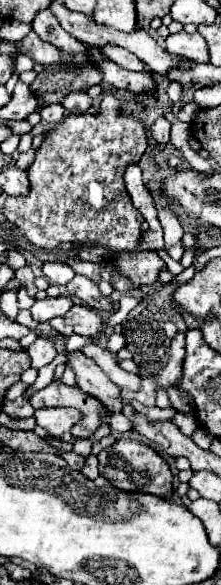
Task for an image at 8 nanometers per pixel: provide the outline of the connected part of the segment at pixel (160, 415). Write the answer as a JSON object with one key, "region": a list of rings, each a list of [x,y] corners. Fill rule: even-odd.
{"region":[[[133,401],[133,407],[135,407],[135,409],[139,409],[139,413],[141,413],[141,415],[147,415],[147,419],[151,419],[151,415],[153,415],[153,419],[155,419],[155,421],[165,421],[165,419],[173,419],[173,415],[175,415],[175,411],[171,411],[171,409],[145,407],[145,405],[137,403],[137,401]]]}

